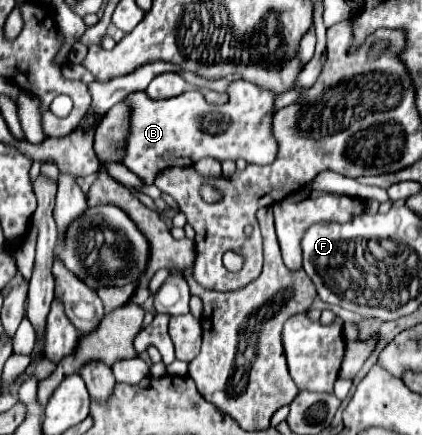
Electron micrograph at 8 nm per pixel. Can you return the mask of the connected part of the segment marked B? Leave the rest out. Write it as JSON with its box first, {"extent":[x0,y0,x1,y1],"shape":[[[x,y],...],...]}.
{"extent":[121,81,277,185],"shape":[[[249,81],[231,83],[229,103],[225,105],[209,105],[199,89],[165,101],[153,101],[145,91],[135,91],[125,97],[131,109],[131,125],[121,163],[147,185],[163,169],[189,167],[203,157],[215,157],[219,161],[245,159],[247,163],[267,165],[277,155],[277,143],[271,135],[273,101],[273,91],[265,91]]]}

